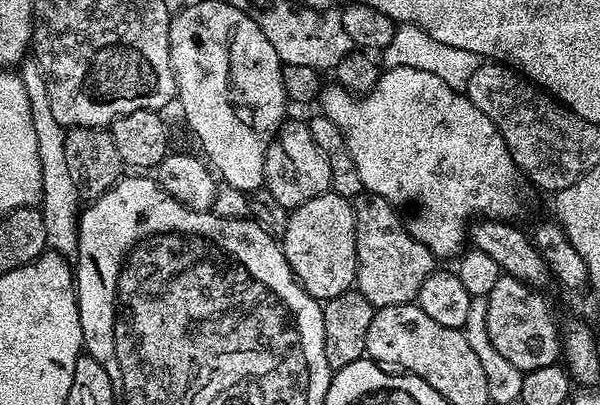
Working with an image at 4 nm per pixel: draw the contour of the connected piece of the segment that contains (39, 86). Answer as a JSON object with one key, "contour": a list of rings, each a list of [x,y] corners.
{"contour":[[[33,57],[23,59],[19,74],[28,96],[33,131],[36,132],[37,149],[41,160],[42,199],[39,208],[45,224],[47,246],[52,252],[61,254],[67,262],[73,263],[79,257],[78,214],[81,209],[81,198],[76,184],[70,178],[69,167],[66,166],[65,135],[67,129],[54,118],[48,88],[45,87],[44,73]]]}

